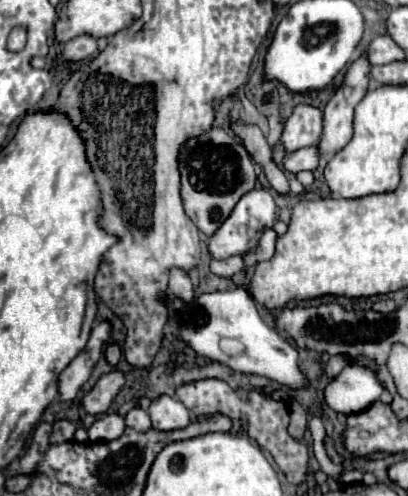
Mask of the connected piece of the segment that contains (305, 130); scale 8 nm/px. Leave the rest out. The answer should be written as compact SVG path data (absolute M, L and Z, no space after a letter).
M298 104L292 114L286 118L282 130L282 144L286 152L294 152L298 148L318 144L322 134L322 108L314 108L308 104Z

